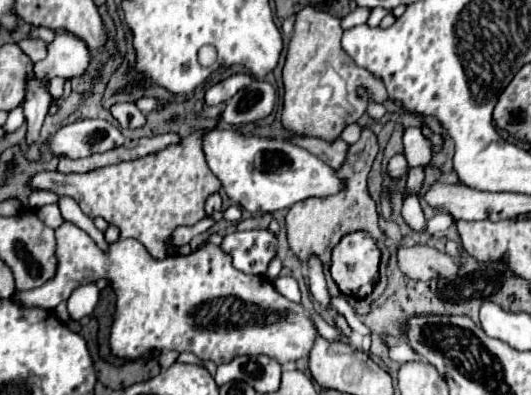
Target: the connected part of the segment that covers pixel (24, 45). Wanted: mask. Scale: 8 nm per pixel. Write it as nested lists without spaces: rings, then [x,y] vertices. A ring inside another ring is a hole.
[[[23,39],[18,45],[25,51],[25,55],[31,59],[33,65],[47,57],[47,41],[43,39]]]

